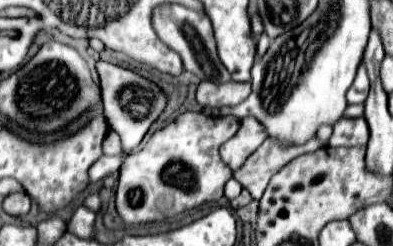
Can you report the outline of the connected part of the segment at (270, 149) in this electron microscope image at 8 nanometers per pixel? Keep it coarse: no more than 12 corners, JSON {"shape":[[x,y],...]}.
{"shape":[[266,139],[234,171],[234,179],[260,199],[272,175],[294,157],[320,149]]}

